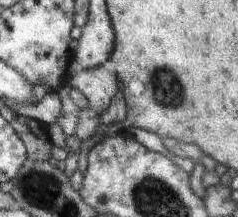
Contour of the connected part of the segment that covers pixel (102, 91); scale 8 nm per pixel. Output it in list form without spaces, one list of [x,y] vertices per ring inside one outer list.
[[[103,66],[79,70],[70,84],[85,96],[85,100],[89,100],[90,108],[99,113],[113,104],[115,94],[121,89],[117,88],[117,78]]]

